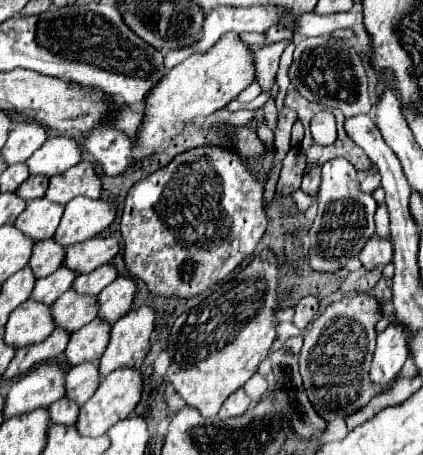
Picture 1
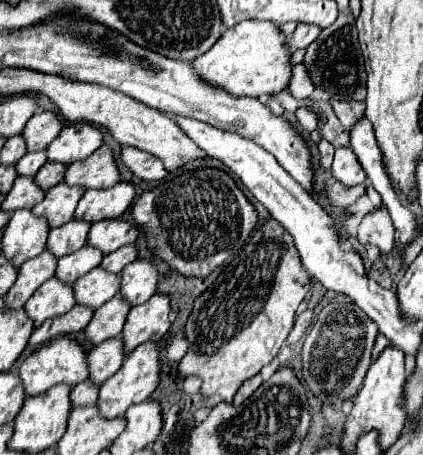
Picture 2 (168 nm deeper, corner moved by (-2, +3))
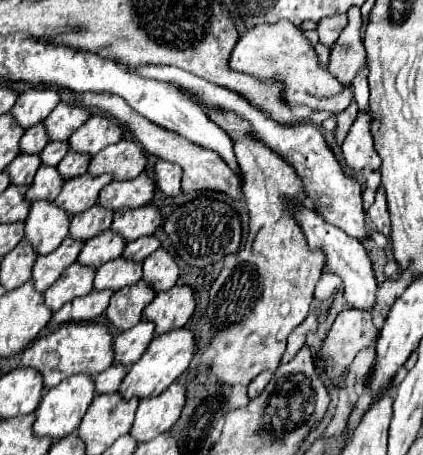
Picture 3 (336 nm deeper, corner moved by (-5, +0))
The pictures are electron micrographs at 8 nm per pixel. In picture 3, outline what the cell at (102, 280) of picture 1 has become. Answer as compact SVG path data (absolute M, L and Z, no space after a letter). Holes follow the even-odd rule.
M143 236L135 242L129 242L123 250L123 258L129 260L129 262L141 262L145 260L149 254L153 254L157 248L161 246L161 242L155 238L155 236Z

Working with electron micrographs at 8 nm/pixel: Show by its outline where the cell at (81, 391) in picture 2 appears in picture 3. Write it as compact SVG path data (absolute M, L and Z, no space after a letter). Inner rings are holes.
M111 366L105 372L101 372L99 376L95 376L93 384L95 384L97 394L111 394L111 392L115 392L119 388L119 384L121 384L125 374L127 374L127 370L123 366Z

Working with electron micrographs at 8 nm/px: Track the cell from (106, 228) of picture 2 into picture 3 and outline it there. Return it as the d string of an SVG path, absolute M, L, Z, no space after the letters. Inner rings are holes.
M141 206L141 208L121 208L113 214L113 224L111 230L121 234L125 242L133 242L141 236L151 236L159 224L161 224L163 216L157 212L155 206Z

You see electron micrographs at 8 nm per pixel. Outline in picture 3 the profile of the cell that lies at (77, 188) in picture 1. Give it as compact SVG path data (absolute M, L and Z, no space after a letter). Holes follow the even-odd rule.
M121 140L97 152L89 162L87 174L101 176L107 172L113 180L131 180L143 172L145 162L145 154L137 142Z

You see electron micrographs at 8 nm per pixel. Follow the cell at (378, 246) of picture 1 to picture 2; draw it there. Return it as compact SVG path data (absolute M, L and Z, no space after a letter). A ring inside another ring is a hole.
M382 205L368 213L358 227L360 243L374 243L382 253L390 253L394 247L394 227L388 209Z

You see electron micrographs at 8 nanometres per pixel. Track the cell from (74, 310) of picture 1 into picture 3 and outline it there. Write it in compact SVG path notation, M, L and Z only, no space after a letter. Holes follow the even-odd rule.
M125 258L111 260L95 270L95 290L113 290L137 284L141 280L141 262L127 262Z

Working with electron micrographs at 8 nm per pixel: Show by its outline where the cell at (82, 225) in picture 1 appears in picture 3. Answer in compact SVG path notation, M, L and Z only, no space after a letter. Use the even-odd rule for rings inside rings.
M141 174L139 178L125 180L125 182L111 182L107 184L97 198L97 204L107 210L119 208L141 208L153 198L155 182Z

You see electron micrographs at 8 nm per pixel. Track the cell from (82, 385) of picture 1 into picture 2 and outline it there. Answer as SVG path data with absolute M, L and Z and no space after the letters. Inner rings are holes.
M120 337L108 339L88 353L88 365L90 365L90 379L96 383L104 383L108 377L112 377L120 365L124 363L124 345Z

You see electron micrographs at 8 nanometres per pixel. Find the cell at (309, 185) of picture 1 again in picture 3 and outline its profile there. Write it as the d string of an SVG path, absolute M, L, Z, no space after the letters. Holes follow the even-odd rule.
M353 102L351 108L343 110L343 112L337 116L337 128L335 128L335 142L337 142L337 144L341 144L341 142L345 140L345 136L347 136L347 132L349 132L351 124L355 122L355 118L357 118L357 104Z

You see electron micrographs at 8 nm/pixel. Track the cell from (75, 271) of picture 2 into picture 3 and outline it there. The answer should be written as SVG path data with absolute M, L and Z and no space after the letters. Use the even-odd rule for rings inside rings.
M105 230L103 234L87 240L79 252L77 262L83 266L91 266L91 268L99 268L101 264L119 258L123 252L123 238L111 230Z

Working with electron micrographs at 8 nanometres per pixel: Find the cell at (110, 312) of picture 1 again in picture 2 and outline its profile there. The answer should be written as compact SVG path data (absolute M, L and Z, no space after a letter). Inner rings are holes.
M136 259L122 271L122 287L120 295L130 305L146 303L158 285L158 267L150 259Z

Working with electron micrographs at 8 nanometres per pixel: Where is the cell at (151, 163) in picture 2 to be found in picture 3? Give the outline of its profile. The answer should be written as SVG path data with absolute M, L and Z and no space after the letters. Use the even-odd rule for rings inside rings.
M157 160L153 172L155 172L155 182L163 194L169 194L169 196L179 194L179 190L181 190L181 168L177 164Z

